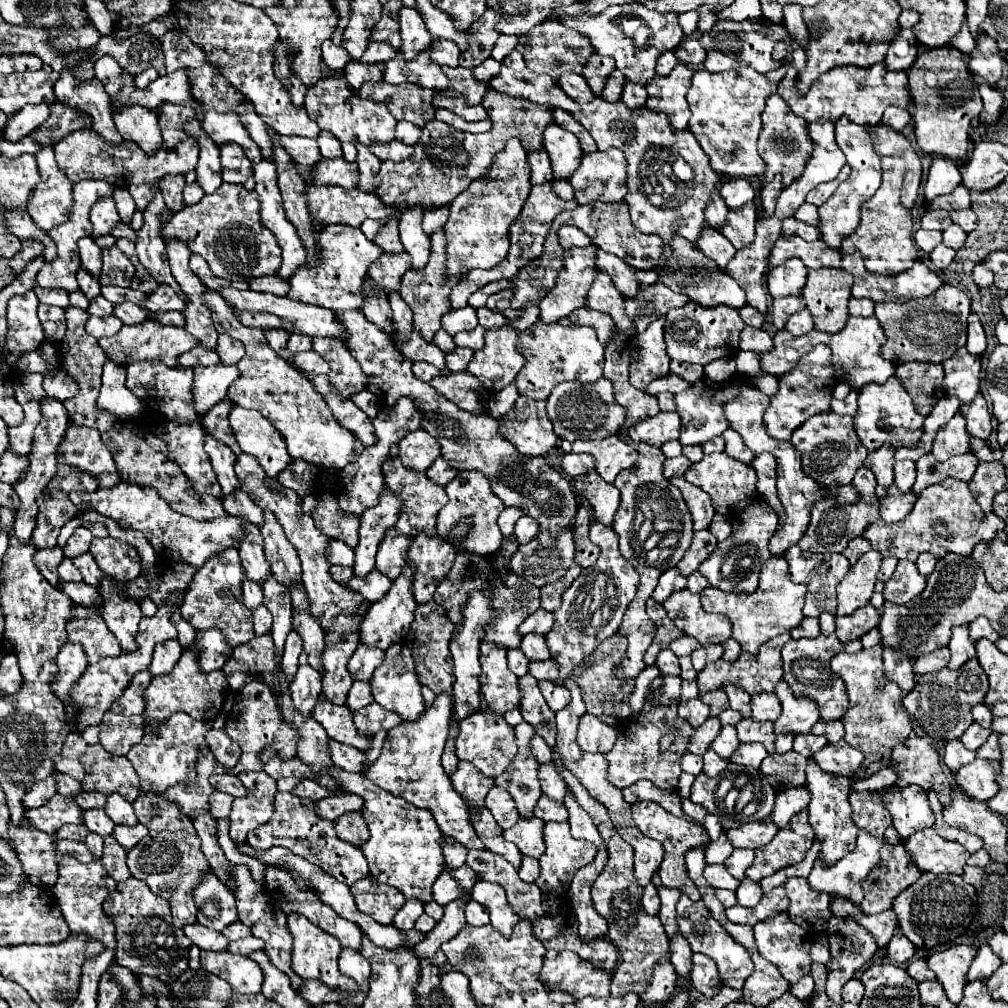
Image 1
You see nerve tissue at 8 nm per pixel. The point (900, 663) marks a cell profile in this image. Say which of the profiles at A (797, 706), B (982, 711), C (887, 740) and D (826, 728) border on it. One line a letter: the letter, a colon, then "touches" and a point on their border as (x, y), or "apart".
A: apart
B: apart
C: touches (887, 676)
D: apart

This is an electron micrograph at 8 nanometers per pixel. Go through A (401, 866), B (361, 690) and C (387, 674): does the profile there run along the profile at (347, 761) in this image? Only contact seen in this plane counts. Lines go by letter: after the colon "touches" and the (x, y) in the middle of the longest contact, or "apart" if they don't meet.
A: touches (349, 771)
B: apart
C: apart

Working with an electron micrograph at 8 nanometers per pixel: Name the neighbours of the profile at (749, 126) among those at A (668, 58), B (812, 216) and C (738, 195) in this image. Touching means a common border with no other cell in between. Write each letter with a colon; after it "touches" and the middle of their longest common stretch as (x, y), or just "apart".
A: apart
B: apart
C: touches (739, 178)

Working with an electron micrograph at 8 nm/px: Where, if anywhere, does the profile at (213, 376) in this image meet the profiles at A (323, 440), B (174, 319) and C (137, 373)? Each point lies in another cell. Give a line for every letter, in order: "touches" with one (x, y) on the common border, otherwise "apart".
A: touches (235, 380)
B: apart
C: touches (191, 394)

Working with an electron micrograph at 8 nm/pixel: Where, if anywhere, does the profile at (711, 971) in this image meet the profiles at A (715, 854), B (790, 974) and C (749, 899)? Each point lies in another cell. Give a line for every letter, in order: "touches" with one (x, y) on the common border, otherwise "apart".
A: apart
B: apart
C: apart

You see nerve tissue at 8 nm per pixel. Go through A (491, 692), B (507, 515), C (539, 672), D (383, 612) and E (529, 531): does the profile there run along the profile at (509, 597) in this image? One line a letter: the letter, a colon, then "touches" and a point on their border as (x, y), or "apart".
A: touches (495, 643)
B: apart
C: apart
D: apart
E: apart

